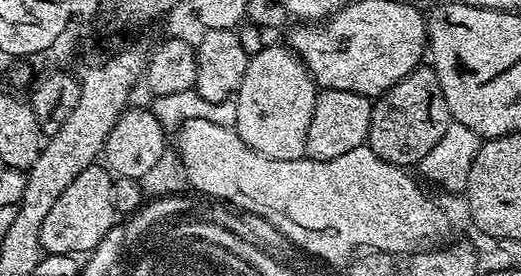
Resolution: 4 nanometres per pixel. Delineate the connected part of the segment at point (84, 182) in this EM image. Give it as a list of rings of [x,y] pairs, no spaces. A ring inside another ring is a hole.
[[[93,165],[85,169],[78,177],[73,177],[73,182],[61,197],[49,209],[45,216],[45,225],[41,225],[41,245],[44,252],[49,255],[74,255],[82,256],[90,253],[111,227],[116,226],[117,212],[113,205],[113,185],[115,179],[112,172],[103,165]]]

